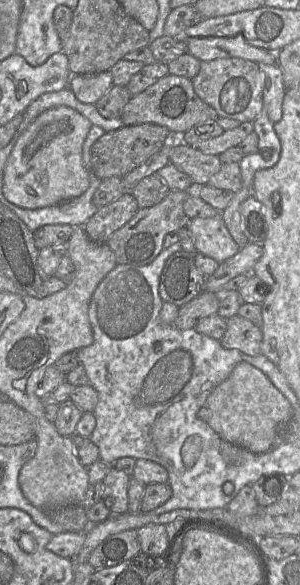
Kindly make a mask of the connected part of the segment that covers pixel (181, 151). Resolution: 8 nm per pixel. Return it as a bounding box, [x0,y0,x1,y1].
[170,142,223,185]

